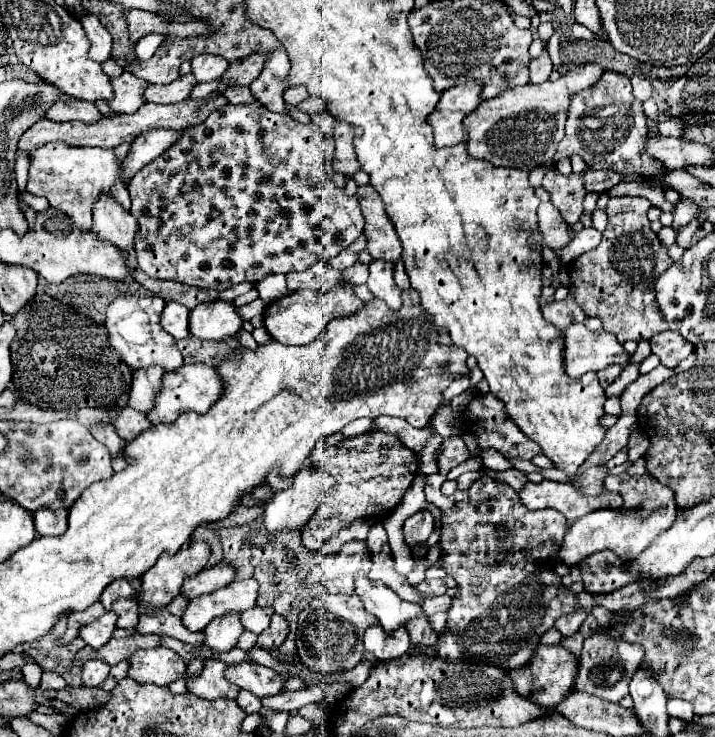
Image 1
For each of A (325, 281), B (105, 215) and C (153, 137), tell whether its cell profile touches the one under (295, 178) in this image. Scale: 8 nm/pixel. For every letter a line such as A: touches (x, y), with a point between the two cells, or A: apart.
A: touches (306, 268)
B: touches (137, 227)
C: touches (156, 157)

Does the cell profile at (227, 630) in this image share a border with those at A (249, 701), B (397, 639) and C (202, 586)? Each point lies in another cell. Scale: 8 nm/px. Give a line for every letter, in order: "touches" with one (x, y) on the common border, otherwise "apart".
A: apart
B: apart
C: apart

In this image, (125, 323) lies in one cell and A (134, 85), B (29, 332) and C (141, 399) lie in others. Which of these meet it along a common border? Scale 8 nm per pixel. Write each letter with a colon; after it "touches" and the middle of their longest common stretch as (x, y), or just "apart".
A: apart
B: touches (114, 347)
C: touches (151, 366)

